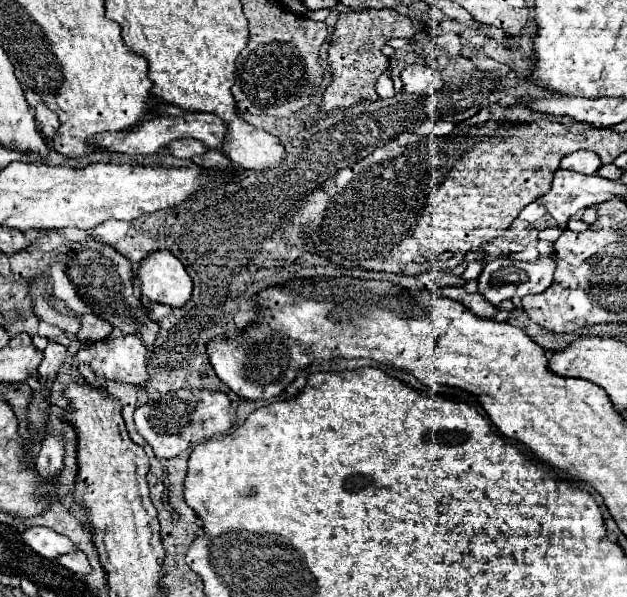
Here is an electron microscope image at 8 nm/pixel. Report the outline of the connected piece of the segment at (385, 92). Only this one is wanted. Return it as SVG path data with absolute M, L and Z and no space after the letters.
M386 73L380 75L380 79L378 79L378 83L376 83L376 92L381 98L388 98L395 95L390 75L386 75Z

